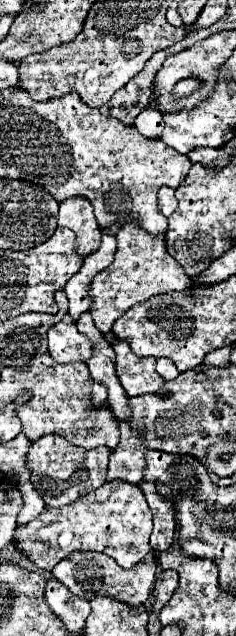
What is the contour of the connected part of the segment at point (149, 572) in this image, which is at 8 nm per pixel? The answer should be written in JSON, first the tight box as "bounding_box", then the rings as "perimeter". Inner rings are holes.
{"bounding_box":[52,551,156,605],"perimeter":[[[76,551],[76,553],[68,555],[66,559],[62,559],[52,569],[52,575],[62,585],[66,585],[74,595],[78,595],[86,601],[92,601],[94,597],[104,595],[104,597],[112,597],[112,599],[128,603],[128,605],[142,605],[148,599],[148,595],[154,587],[154,581],[156,581],[156,557],[154,557],[154,553],[148,553],[142,559],[142,563],[138,563],[126,571],[126,569],[118,567],[118,563],[114,563],[114,559],[110,559],[104,553]]]}

